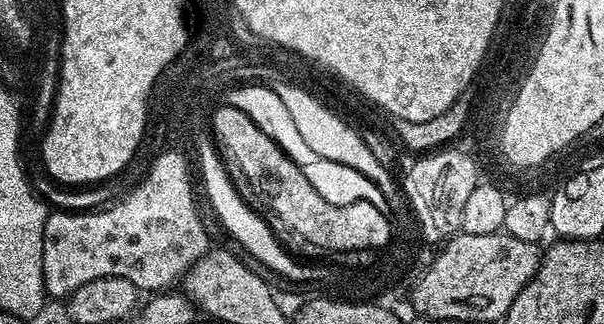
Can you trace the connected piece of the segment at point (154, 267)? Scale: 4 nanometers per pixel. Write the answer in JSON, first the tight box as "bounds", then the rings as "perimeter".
{"bounds":[43,148,210,299],"perimeter":[[[175,148],[168,157],[163,157],[157,162],[156,170],[153,170],[152,177],[141,186],[140,192],[133,194],[125,205],[117,207],[117,210],[105,215],[92,216],[86,218],[80,212],[53,212],[45,220],[45,235],[43,236],[43,280],[45,281],[45,292],[50,299],[61,298],[68,299],[69,295],[74,294],[79,288],[83,288],[83,284],[91,284],[93,280],[100,278],[122,278],[123,280],[131,280],[131,284],[135,284],[138,291],[145,292],[161,292],[169,286],[173,281],[184,279],[186,272],[198,262],[202,256],[210,249],[209,234],[205,231],[205,226],[201,223],[201,214],[197,211],[197,202],[193,199],[193,182],[189,179],[189,166],[185,163],[185,158],[181,155],[182,151]]]}

